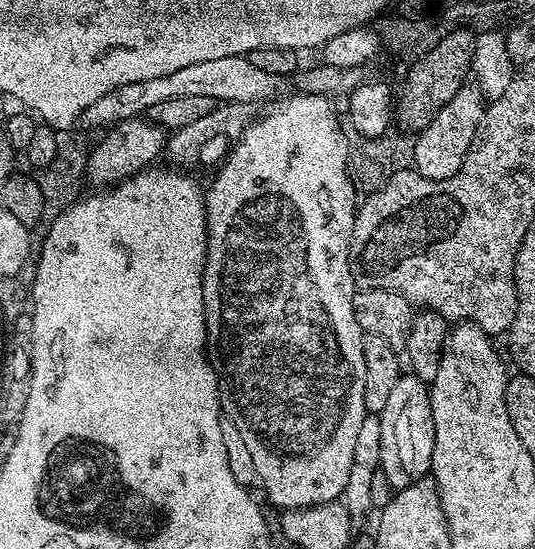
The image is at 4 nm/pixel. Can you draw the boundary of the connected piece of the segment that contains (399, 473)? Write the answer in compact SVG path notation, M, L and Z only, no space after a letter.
M413 375L398 378L380 415L380 463L394 491L408 487L430 473L434 424L427 382Z

